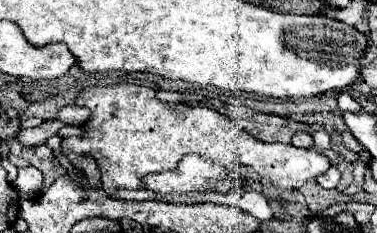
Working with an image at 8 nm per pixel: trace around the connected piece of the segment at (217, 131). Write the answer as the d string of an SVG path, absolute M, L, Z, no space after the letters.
M137 84L83 88L75 104L89 108L91 116L81 126L81 136L69 136L61 142L61 154L93 156L101 168L101 188L113 198L121 188L145 188L145 176L171 170L185 154L199 154L207 160L233 168L249 166L257 176L261 176L261 180L243 184L243 190L261 192L269 202L281 204L293 202L293 192L297 188L301 188L309 178L317 178L331 166L327 156L313 148L307 150L293 144L257 142L255 136L241 132L227 116L221 116L211 108L163 102L157 98L157 90Z

